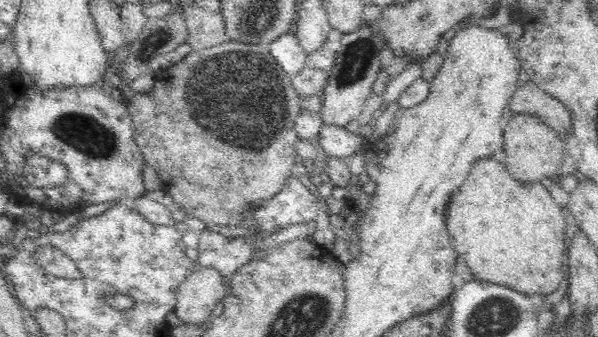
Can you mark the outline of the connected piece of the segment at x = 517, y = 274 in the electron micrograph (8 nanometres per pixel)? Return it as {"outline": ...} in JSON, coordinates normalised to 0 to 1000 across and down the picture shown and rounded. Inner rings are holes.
{"outline":[[[824,466],[804,469],[791,487],[788,516],[774,540],[774,552],[754,582],[758,599],[751,599],[747,617],[747,677],[754,730],[778,772],[793,828],[828,840],[878,878],[900,881],[928,866],[941,831],[943,810],[938,792],[943,774],[941,748],[948,730],[948,659],[941,620],[921,588],[921,576],[903,537],[895,537],[891,552],[895,570],[885,570],[878,546],[858,534],[848,510],[844,481],[829,478]],[[888,576],[895,576],[895,605],[888,605],[885,623],[885,605],[878,605],[878,593],[888,593]],[[915,599],[921,599],[921,623],[905,623]]]}

